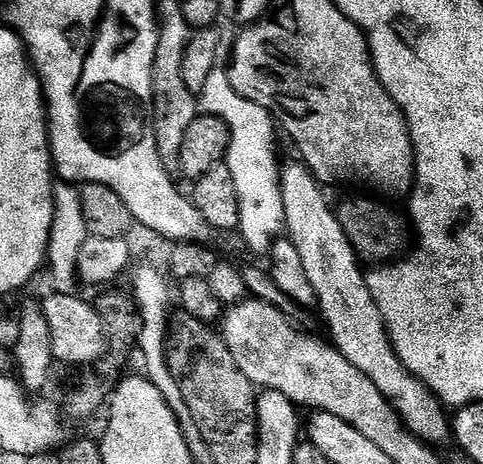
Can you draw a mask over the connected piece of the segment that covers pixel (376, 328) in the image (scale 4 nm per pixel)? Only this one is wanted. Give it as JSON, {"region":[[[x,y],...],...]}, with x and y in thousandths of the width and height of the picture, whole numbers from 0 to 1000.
{"region":[[[611,347],[586,362],[580,392],[584,429],[590,433],[590,496],[596,511],[621,537],[629,582],[646,623],[654,623],[656,668],[683,711],[681,737],[745,804],[754,804],[787,838],[787,847],[816,875],[832,918],[880,957],[915,955],[936,938],[936,912],[917,871],[828,778],[807,741],[791,677],[758,621],[752,569],[733,547],[729,528],[704,485],[694,448],[675,440],[669,405],[634,353]]]}

